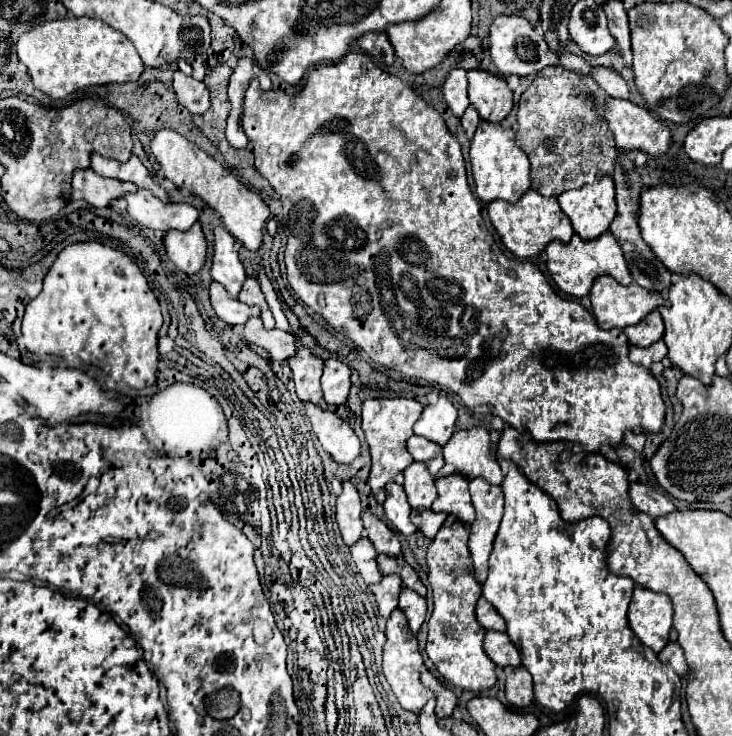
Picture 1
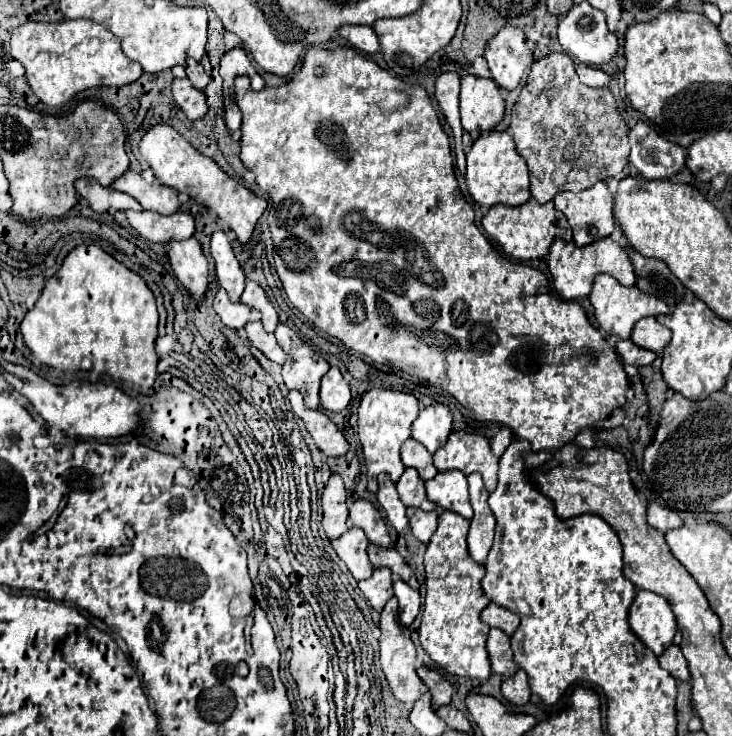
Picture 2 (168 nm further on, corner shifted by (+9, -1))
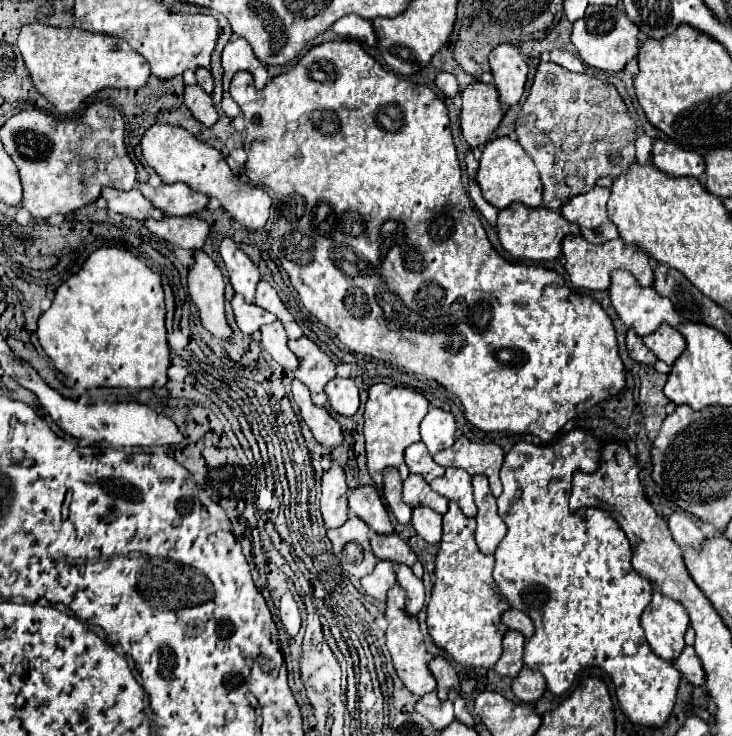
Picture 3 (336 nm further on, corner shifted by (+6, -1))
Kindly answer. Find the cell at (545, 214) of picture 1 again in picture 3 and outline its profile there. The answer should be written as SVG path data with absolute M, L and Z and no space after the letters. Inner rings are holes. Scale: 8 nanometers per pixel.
M512 203L508 209L502 209L498 215L498 237L502 247L516 259L530 261L550 261L562 253L562 239L570 233L570 223L552 209L536 207L530 209L520 203Z

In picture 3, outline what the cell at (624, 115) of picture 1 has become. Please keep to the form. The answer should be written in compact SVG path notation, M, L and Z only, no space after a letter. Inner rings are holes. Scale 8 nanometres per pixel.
M656 139L652 149L652 163L674 177L702 177L704 175L704 157L698 153L684 151L674 143Z

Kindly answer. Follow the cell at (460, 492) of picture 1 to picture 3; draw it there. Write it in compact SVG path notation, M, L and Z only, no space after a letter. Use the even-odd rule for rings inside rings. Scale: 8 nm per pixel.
M450 467L446 469L444 477L438 477L430 483L430 487L444 495L450 501L456 501L460 505L460 509L464 511L466 517L474 517L476 515L476 505L474 505L474 497L472 497L472 483L470 483L470 475L464 469L458 467Z

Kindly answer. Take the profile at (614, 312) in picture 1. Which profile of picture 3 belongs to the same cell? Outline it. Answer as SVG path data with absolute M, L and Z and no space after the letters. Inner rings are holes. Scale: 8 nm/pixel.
M618 269L618 271L612 273L610 299L612 299L612 305L614 305L616 313L620 315L622 323L624 323L626 327L632 327L640 337L656 331L658 325L662 325L662 323L668 323L668 325L672 325L672 327L676 327L676 325L680 323L680 317L678 317L672 301L666 299L666 297L662 297L662 295L658 295L652 287L642 287L642 285L636 281L636 277L634 277L632 273L628 273L628 271Z

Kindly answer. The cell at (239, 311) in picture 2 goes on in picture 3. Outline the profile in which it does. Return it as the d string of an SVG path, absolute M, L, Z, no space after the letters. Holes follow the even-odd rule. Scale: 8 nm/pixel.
M234 295L232 299L232 307L234 307L234 315L236 315L236 323L240 327L242 333L252 335L256 331L260 331L262 325L276 321L276 315L264 311L258 305L250 305L244 301L242 295Z

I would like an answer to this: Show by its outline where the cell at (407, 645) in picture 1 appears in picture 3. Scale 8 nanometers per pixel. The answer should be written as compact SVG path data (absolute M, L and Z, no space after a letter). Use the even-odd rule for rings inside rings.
M394 585L388 591L388 599L386 599L386 619L388 619L388 629L386 629L386 645L388 651L392 655L394 661L394 669L398 671L400 679L404 681L406 689L418 697L430 693L436 689L436 679L428 669L428 661L426 661L426 647L424 647L424 639L418 627L418 619L406 613L406 605L404 605L404 589L400 585Z

